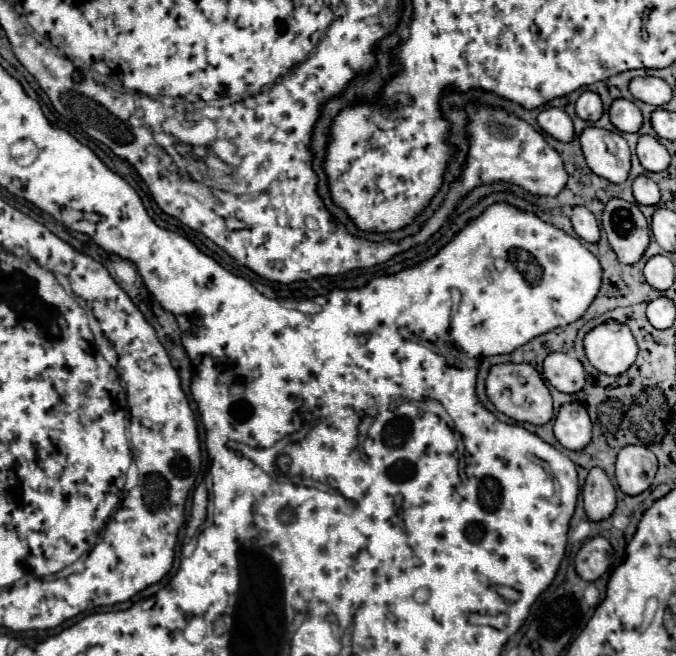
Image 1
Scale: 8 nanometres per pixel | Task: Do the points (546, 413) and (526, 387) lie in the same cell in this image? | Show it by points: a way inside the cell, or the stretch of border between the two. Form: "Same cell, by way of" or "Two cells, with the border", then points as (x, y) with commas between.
Same cell, by way of (539, 399)

